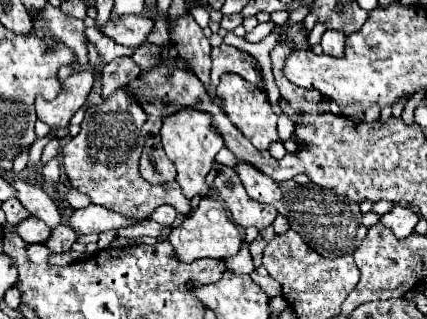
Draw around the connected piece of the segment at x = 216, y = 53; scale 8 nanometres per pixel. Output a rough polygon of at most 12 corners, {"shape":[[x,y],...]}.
{"shape":[[221,43],[211,49],[211,83],[237,73],[253,85],[265,83],[251,55]]}

